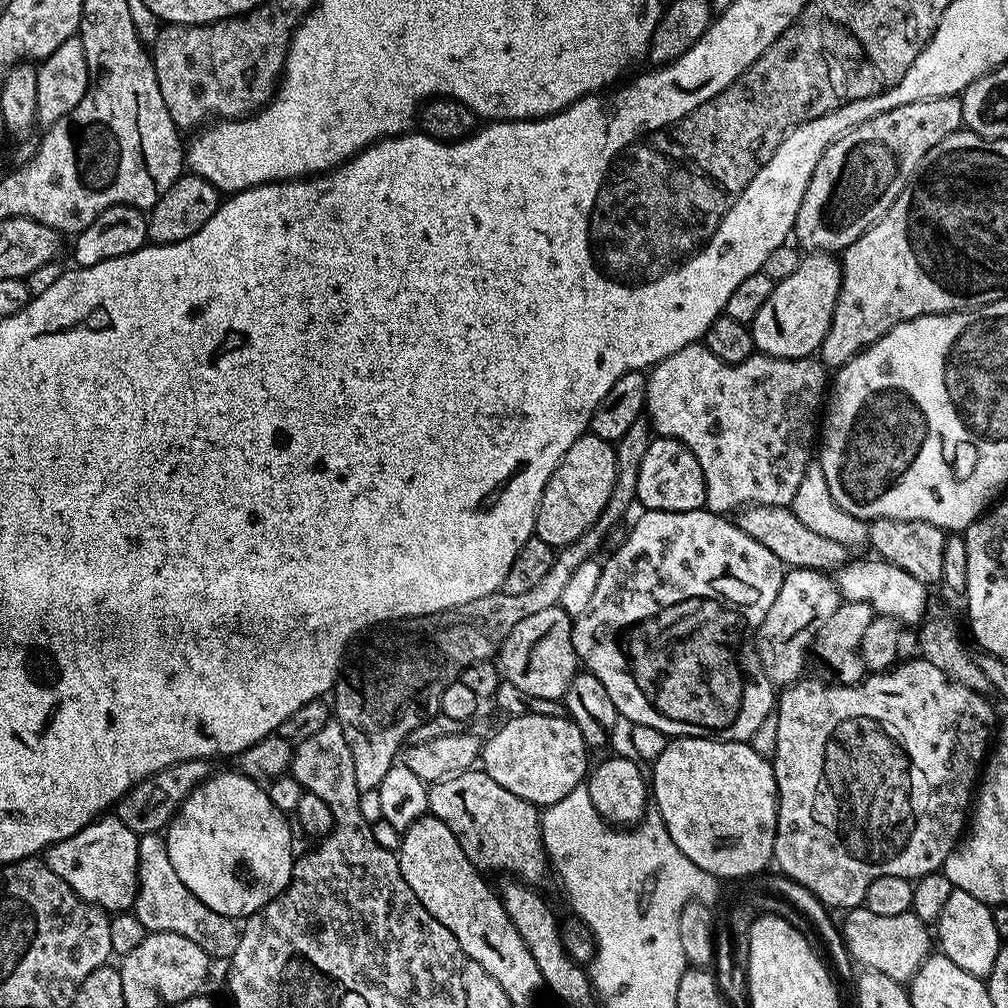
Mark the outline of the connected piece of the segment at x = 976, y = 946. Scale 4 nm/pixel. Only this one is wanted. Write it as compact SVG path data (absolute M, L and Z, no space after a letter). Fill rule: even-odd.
M952 889L942 914L936 919L934 936L938 941L938 948L940 944L939 951L946 958L950 958L954 966L962 966L966 974L986 978L994 970L994 962L998 958L1002 941L994 927L992 908L974 898L974 894L966 894L966 890Z

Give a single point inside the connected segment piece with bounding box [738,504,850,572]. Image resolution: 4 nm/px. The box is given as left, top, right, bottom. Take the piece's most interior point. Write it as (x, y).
(796, 546)

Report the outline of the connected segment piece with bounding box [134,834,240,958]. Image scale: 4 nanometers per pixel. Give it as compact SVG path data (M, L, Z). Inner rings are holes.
M160 834L141 836L138 846L138 883L136 886L136 903L134 911L142 926L148 932L173 932L198 942L209 957L224 956L230 958L240 941L240 928L237 921L230 916L223 916L210 906L206 906L178 878L165 837Z

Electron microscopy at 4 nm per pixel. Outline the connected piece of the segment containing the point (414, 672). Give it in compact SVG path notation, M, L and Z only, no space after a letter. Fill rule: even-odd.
M641 418L630 426L630 430L626 430L621 440L615 441L618 474L610 502L606 502L606 510L602 510L596 525L586 530L582 538L556 552L546 578L541 578L538 586L526 590L526 594L506 594L501 590L450 612L401 620L385 631L389 632L384 640L366 649L364 657L341 675L334 689L334 719L342 726L346 742L350 742L350 752L354 754L354 778L359 792L374 790L382 778L386 778L386 770L392 768L408 735L418 730L422 722L439 713L446 686L461 679L470 666L496 658L507 644L514 643L527 630L531 620L539 621L546 610L559 605L562 592L575 570L597 555L595 552L607 538L608 531L634 504L638 466L642 466L642 458L646 458L646 450L653 438L649 421Z

